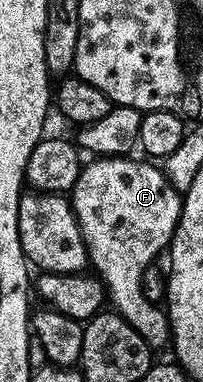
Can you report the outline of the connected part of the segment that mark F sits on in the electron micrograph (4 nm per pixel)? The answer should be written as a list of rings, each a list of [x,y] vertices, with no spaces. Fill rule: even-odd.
[[[97,157],[81,168],[71,192],[73,212],[89,254],[89,262],[98,279],[105,285],[112,310],[147,340],[154,352],[168,348],[171,343],[169,312],[143,297],[143,273],[158,262],[157,254],[164,252],[173,241],[177,223],[181,219],[182,192],[176,191],[164,170],[152,162],[140,163],[134,157]]]

